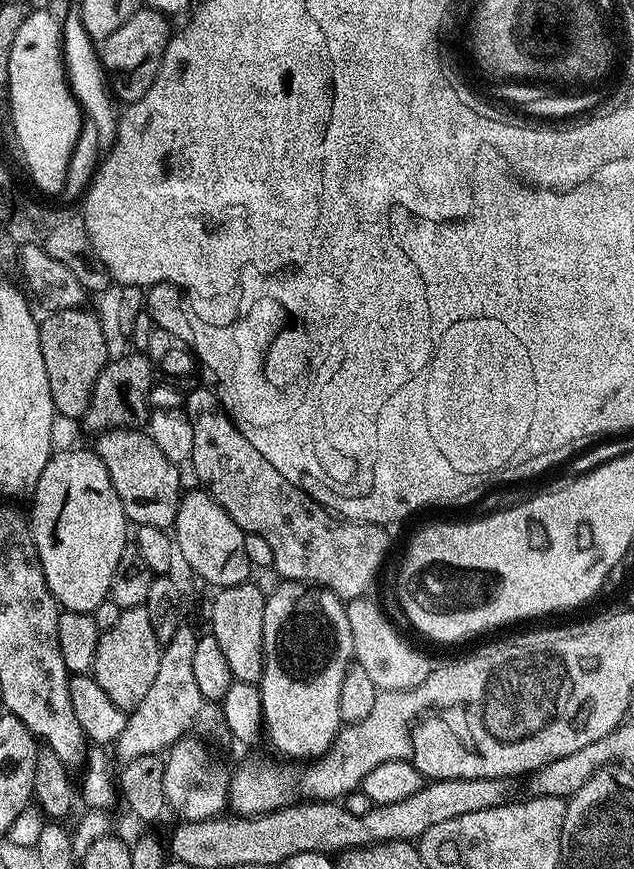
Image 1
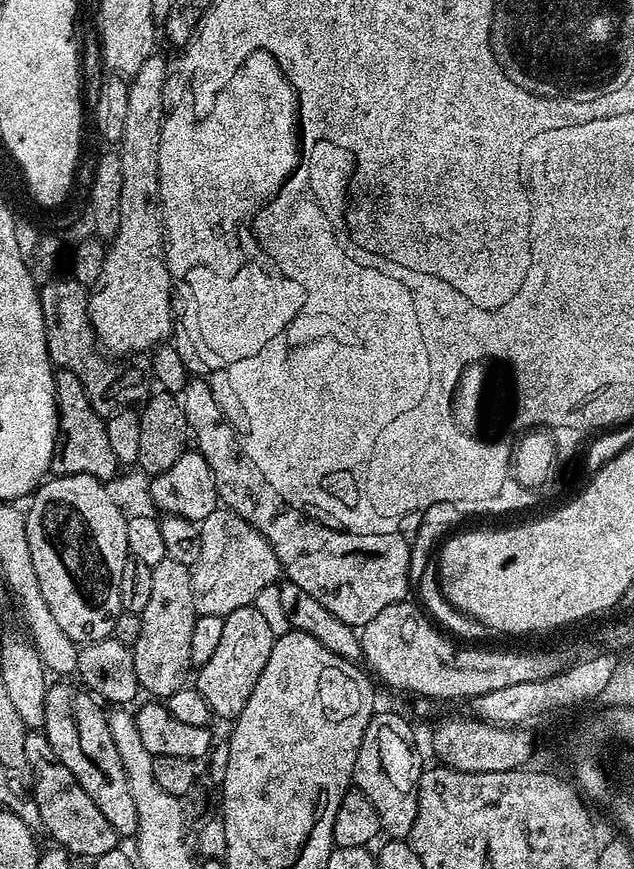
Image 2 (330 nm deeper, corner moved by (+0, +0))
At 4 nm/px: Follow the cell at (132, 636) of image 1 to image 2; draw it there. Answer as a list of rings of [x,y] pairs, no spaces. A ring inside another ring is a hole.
[[[171,558],[158,562],[158,566],[152,568],[151,586],[146,610],[138,613],[142,631],[138,633],[138,642],[131,648],[134,674],[138,674],[141,689],[152,695],[149,697],[166,698],[186,687],[194,668],[190,658],[190,633],[194,630],[197,614],[191,567]]]

